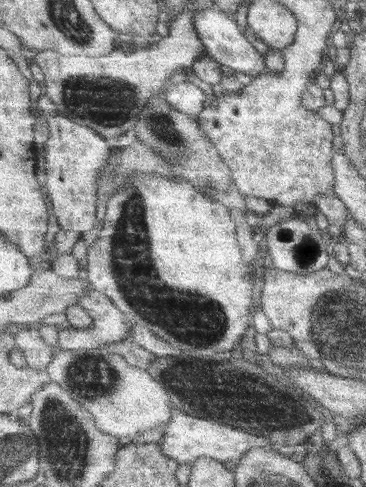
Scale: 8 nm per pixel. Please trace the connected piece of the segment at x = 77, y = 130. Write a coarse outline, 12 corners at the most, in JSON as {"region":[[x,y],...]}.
{"region":[[46,118],[48,196],[63,230],[95,229],[111,145]]}

